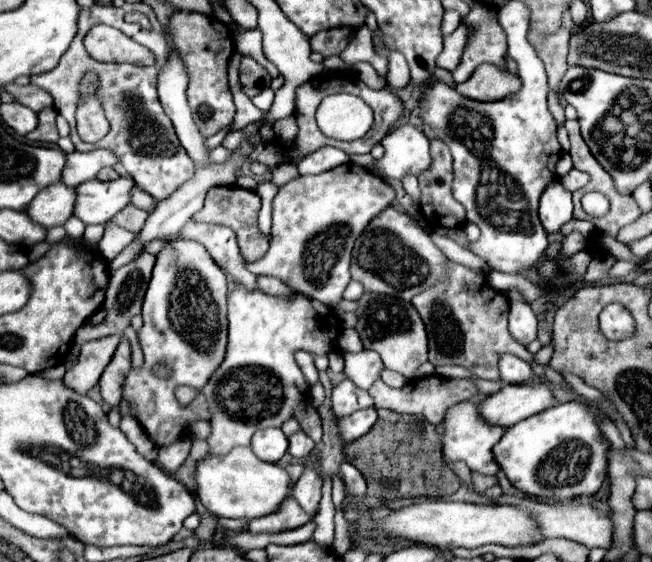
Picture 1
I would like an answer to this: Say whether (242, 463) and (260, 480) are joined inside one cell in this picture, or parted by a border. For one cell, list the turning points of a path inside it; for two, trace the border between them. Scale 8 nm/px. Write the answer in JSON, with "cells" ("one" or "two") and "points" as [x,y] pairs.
{"cells":"one","points":[[250,473]]}

